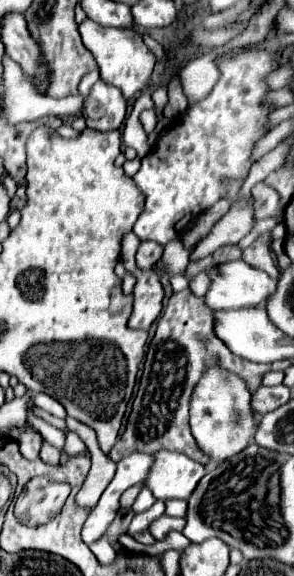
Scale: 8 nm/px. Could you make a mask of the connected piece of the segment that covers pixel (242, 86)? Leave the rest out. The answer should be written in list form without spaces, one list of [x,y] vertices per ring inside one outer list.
[[[249,49],[223,59],[219,63],[221,79],[211,93],[191,105],[181,121],[161,137],[157,149],[151,153],[151,161],[141,161],[141,169],[133,175],[137,189],[145,197],[143,213],[133,225],[139,239],[165,245],[175,235],[181,235],[197,215],[225,197],[225,177],[247,177],[253,165],[253,145],[263,137],[263,125],[271,113],[261,101],[269,93],[265,75],[273,69],[275,51],[261,53]]]

